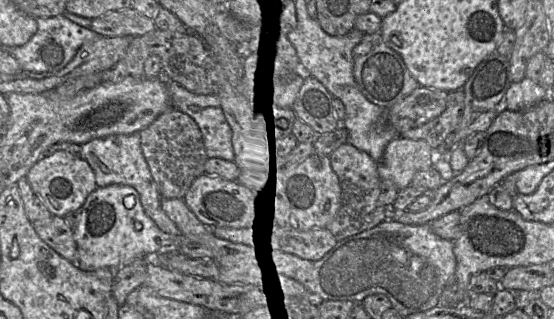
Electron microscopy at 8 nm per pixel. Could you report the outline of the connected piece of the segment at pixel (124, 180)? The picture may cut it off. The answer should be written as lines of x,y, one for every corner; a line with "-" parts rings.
137,132
128,134
110,135
96,138
81,145
79,155
86,160
95,175
96,186
118,183
129,187
136,197
137,203
148,219
148,225
155,231
163,234
179,234
175,224
166,216
163,219
157,207
157,199
152,191
149,172
139,151
139,138

